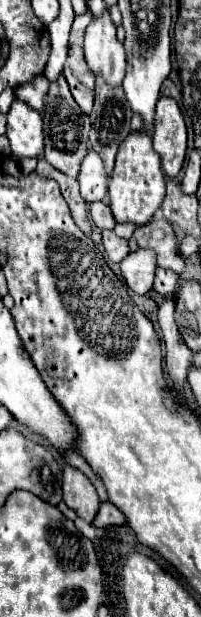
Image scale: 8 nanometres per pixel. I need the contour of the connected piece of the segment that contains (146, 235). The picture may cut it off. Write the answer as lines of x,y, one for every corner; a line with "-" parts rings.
153,219
147,225
135,229
133,239
141,249
151,249
157,257
157,265
173,269
175,273
183,271
183,257
177,251
175,233
167,219

